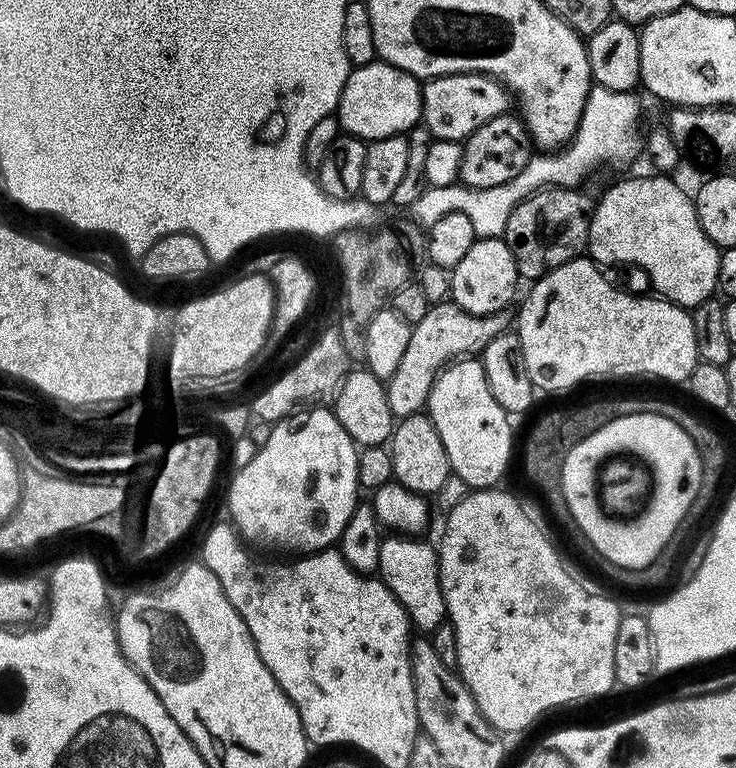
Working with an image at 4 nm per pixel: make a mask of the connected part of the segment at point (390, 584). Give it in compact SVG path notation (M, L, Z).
M388 534L380 541L378 554L378 576L384 585L402 602L408 611L409 621L421 633L432 634L440 624L448 619L446 598L442 598L440 581L440 553L435 543L427 544L415 535Z

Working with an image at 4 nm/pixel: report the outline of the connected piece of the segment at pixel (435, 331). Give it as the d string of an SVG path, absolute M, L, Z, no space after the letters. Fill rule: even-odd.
M445 302L445 304L433 303L428 309L426 318L422 318L422 322L412 325L410 342L406 345L406 351L402 354L402 362L398 362L398 370L394 370L394 374L386 382L388 401L393 417L403 418L412 416L415 412L424 412L430 398L430 390L440 373L449 364L461 358L472 358L483 353L484 348L490 346L490 342L494 342L494 338L498 338L498 334L509 331L508 315L507 311L503 311L495 312L489 316L475 316L451 302Z

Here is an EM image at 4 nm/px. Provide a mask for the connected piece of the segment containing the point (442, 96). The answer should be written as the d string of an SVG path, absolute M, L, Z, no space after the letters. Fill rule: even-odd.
M459 72L425 79L420 93L423 127L428 128L433 138L438 140L463 142L478 130L478 126L486 126L490 118L498 118L509 111L508 89L493 76L484 76L481 72Z

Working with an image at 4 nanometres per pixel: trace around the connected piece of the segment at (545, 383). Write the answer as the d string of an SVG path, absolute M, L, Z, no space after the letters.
M577 258L550 270L529 287L532 289L520 308L518 335L533 389L564 392L587 376L657 376L660 380L687 381L698 363L691 311L655 295L631 296L615 288L599 271L603 272L595 260Z

